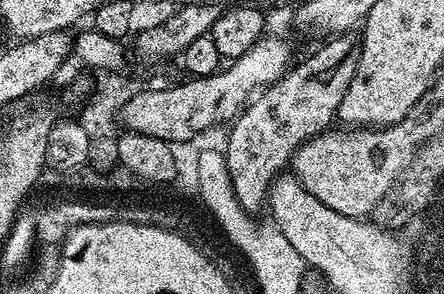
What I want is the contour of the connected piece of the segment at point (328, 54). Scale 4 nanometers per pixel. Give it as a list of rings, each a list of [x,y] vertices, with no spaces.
[[[345,32],[327,41],[305,62],[297,61],[231,123],[228,148],[223,153],[238,202],[244,210],[264,210],[272,183],[289,169],[298,147],[317,138],[337,121],[342,96],[346,96],[346,88],[350,88],[350,80],[354,80],[358,68],[360,38]]]

